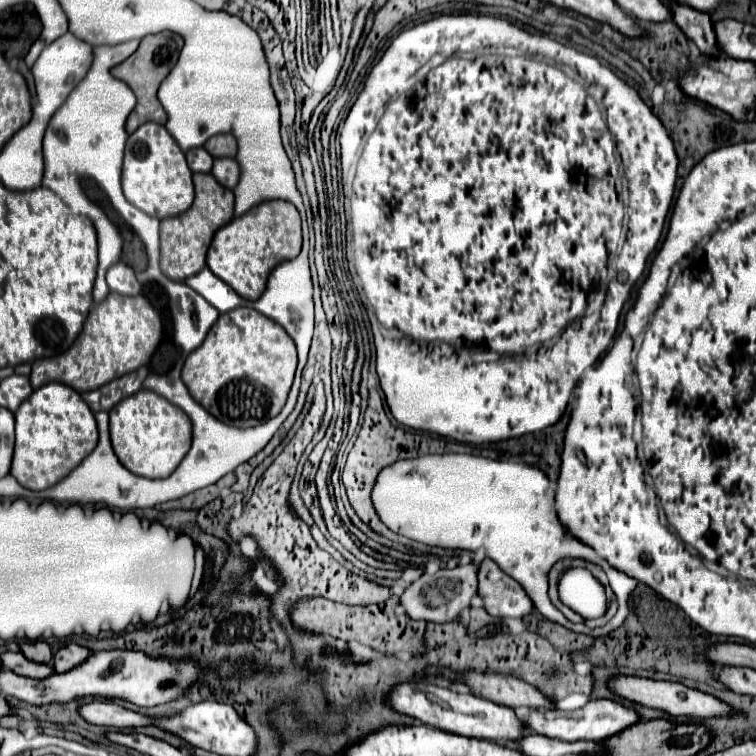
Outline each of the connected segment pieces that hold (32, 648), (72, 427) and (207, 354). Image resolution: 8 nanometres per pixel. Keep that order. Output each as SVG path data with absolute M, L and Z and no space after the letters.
M23 642L19 644L23 656L27 656L33 662L53 662L53 654L51 654L51 646L47 642Z
M61 382L37 388L15 412L17 442L11 464L15 480L29 490L45 490L67 476L95 446L97 422L77 390Z
M235 308L221 314L205 342L193 350L181 378L191 396L215 418L231 426L257 426L277 416L287 400L297 368L297 352L291 336L273 320L253 308Z

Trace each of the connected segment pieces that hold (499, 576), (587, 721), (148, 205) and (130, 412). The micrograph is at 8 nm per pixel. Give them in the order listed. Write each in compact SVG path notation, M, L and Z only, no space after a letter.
M489 558L479 564L477 594L483 598L487 614L495 618L514 618L504 621L508 632L496 634L521 634L527 630L520 618L533 610L529 596Z
M591 700L587 702L581 710L575 712L565 712L565 710L533 710L527 718L523 718L523 724L527 724L527 728L535 734L547 736L547 738L557 738L557 740L565 740L565 742L577 742L577 740L593 740L593 742L601 742L617 732L621 732L623 728L631 726L639 722L639 716L613 702L613 700Z
M145 122L127 140L121 186L125 198L153 218L169 218L185 212L193 202L191 170L185 162L185 154L165 130L155 122Z
M139 390L109 412L111 442L125 468L145 478L167 478L189 452L191 420L177 406L153 390Z

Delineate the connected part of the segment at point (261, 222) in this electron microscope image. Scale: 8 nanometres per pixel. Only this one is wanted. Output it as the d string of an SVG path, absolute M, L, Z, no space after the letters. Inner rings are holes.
M269 200L253 206L233 222L215 232L207 252L209 270L229 284L239 296L257 300L265 290L269 272L283 260L291 260L301 252L301 218L291 202Z

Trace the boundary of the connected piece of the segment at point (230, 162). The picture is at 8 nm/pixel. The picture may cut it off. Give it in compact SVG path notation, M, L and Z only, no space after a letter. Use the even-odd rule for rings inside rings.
M217 158L213 162L213 170L211 174L219 180L219 184L223 184L225 188L235 188L235 184L239 182L239 164L233 158Z

